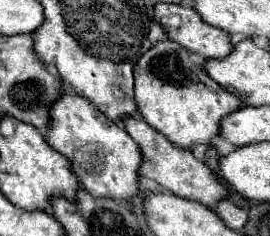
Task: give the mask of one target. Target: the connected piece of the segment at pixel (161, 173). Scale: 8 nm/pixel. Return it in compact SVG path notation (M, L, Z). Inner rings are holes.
M124 116L122 118L124 130L136 140L142 152L142 164L140 164L140 174L146 178L156 180L162 188L170 190L176 196L182 196L186 200L196 200L202 202L204 206L216 204L218 200L226 198L226 188L220 184L220 180L208 170L204 162L200 162L190 150L184 150L176 144L172 144L164 134L160 134L156 128L148 126L140 116Z

